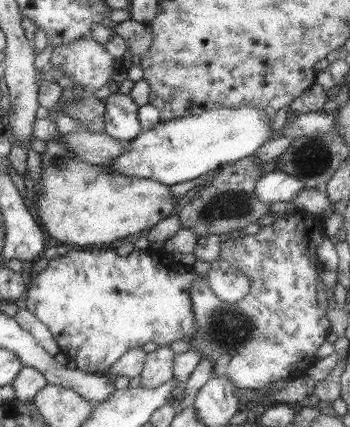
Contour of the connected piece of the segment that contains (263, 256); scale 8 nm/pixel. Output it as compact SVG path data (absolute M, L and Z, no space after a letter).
M297 210L279 215L279 219L267 227L260 227L255 235L245 234L241 238L223 241L218 258L241 272L249 282L249 293L235 303L219 301L201 276L193 281L189 289L193 331L185 341L189 342L191 351L201 354L201 360L211 362L213 376L226 377L236 389L261 389L280 379L303 375L317 361L317 348L330 332L329 320L317 299L317 269L321 264L316 250L325 238L322 221L322 217Z

